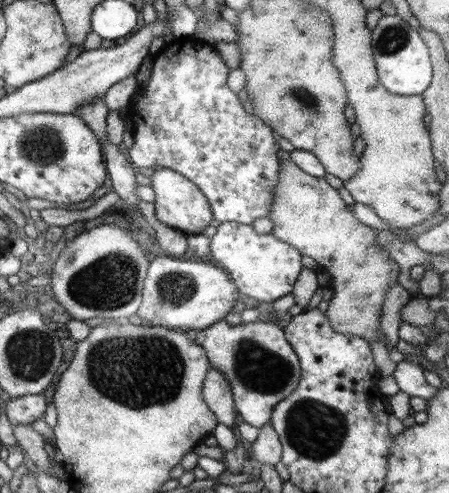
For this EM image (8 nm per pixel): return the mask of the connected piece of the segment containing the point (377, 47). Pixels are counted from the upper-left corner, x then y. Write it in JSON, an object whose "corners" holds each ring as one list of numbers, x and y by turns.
{"corners":[[382,16,371,30,371,50,380,85,392,94,418,96,430,85,431,62,424,42,398,16]]}

